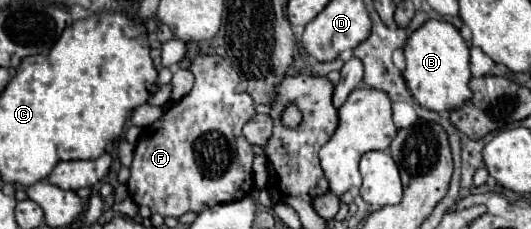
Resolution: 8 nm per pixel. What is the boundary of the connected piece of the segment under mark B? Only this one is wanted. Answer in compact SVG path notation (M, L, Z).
M429 19L419 29L415 29L405 43L405 59L407 67L403 71L403 77L411 95L421 107L431 111L449 111L461 107L467 99L471 99L467 85L471 79L469 47L451 23Z

